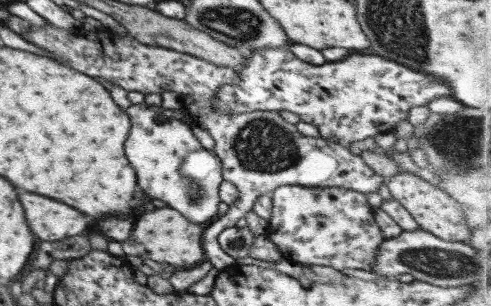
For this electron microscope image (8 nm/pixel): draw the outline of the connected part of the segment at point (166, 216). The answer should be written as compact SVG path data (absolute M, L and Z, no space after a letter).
M169 207L153 209L135 221L129 239L120 244L125 256L135 255L153 266L168 263L177 269L191 268L205 260L201 245L203 227L187 221L185 217L181 217L177 211Z

